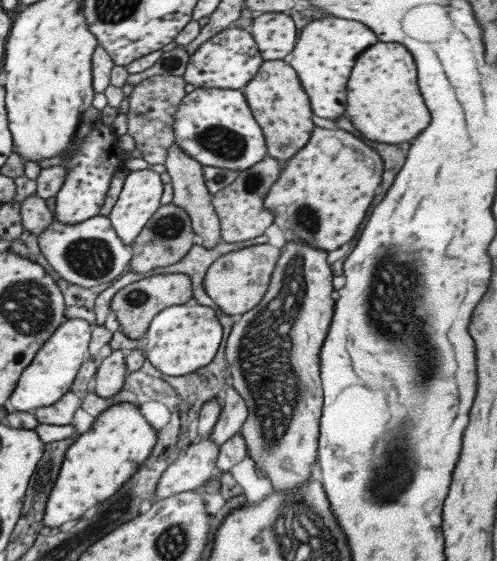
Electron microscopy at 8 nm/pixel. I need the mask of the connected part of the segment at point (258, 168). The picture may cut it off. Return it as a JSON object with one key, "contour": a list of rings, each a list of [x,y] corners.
{"contour":[[[268,156],[248,170],[239,171],[236,180],[213,194],[213,205],[220,219],[221,240],[224,242],[240,242],[262,236],[266,228],[274,222],[273,212],[265,208],[265,198],[270,187],[278,180],[282,166],[278,160]]]}

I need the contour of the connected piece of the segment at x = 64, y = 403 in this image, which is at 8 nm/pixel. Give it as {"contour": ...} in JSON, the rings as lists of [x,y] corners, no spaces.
{"contour":[[[74,391],[64,393],[55,403],[32,410],[39,424],[64,426],[70,424],[75,412],[81,407],[81,398]]]}

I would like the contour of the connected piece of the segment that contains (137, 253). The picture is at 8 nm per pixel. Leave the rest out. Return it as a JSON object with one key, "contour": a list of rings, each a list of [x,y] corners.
{"contour":[[[172,203],[162,204],[131,244],[132,258],[128,263],[129,272],[135,272],[136,274],[141,272],[147,276],[155,268],[170,266],[180,262],[195,245],[194,235],[195,232],[191,227],[190,217],[183,208]]]}

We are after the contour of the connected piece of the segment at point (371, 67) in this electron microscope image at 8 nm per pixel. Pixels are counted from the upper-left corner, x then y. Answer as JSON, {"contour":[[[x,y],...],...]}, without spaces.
{"contour":[[[378,41],[354,64],[346,84],[346,116],[364,138],[384,144],[400,144],[416,138],[428,126],[430,112],[422,100],[414,62],[403,44]]]}

